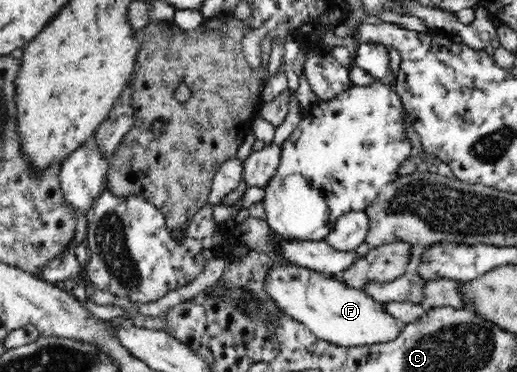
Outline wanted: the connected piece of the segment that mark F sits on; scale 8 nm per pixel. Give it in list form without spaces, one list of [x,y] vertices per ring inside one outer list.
[[[281,263],[269,267],[264,292],[278,309],[300,322],[316,338],[338,346],[372,346],[392,342],[402,332],[396,319],[384,308],[384,303],[348,286],[341,278],[303,266]]]

